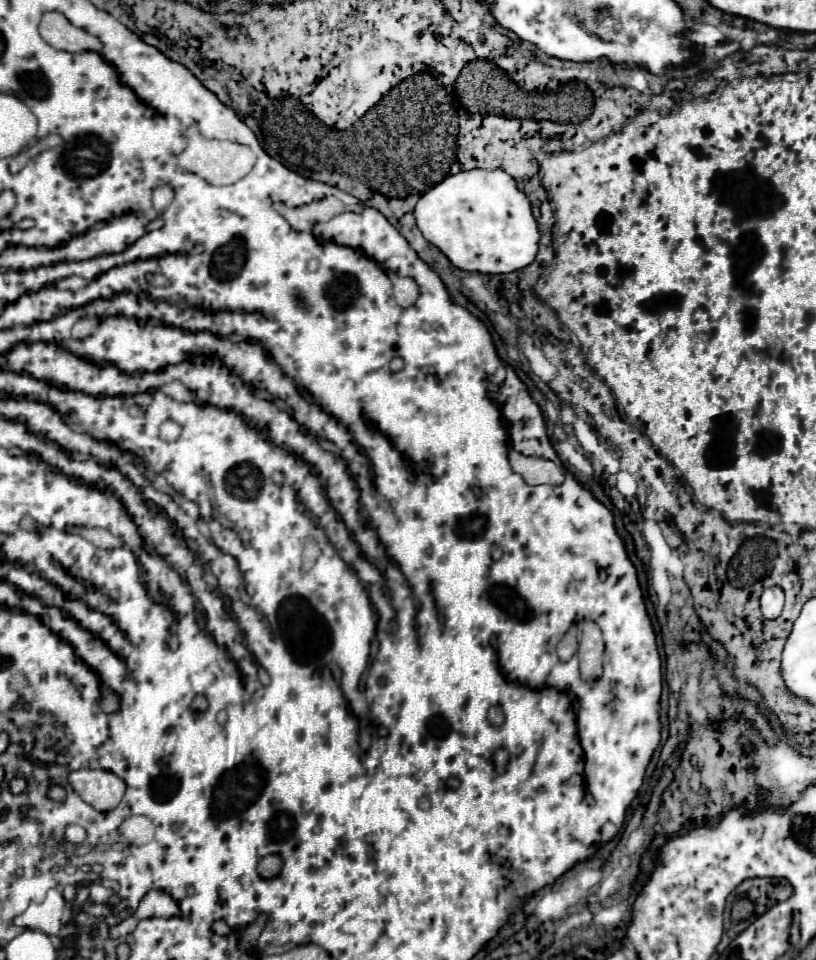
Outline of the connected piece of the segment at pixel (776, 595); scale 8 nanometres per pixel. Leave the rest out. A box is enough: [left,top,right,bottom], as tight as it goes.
[760,586,785,619]

